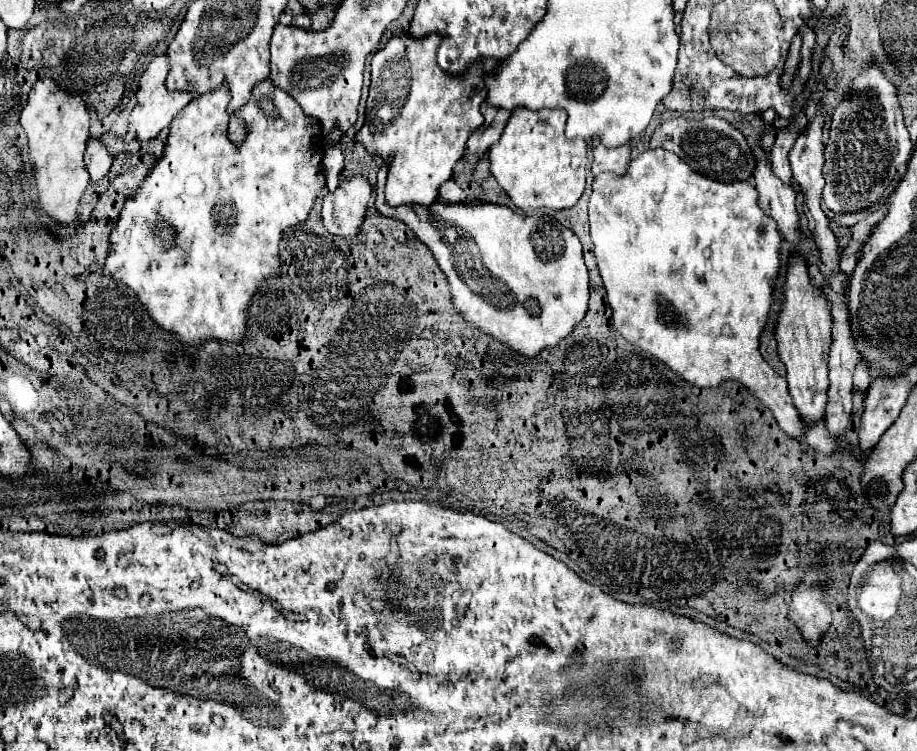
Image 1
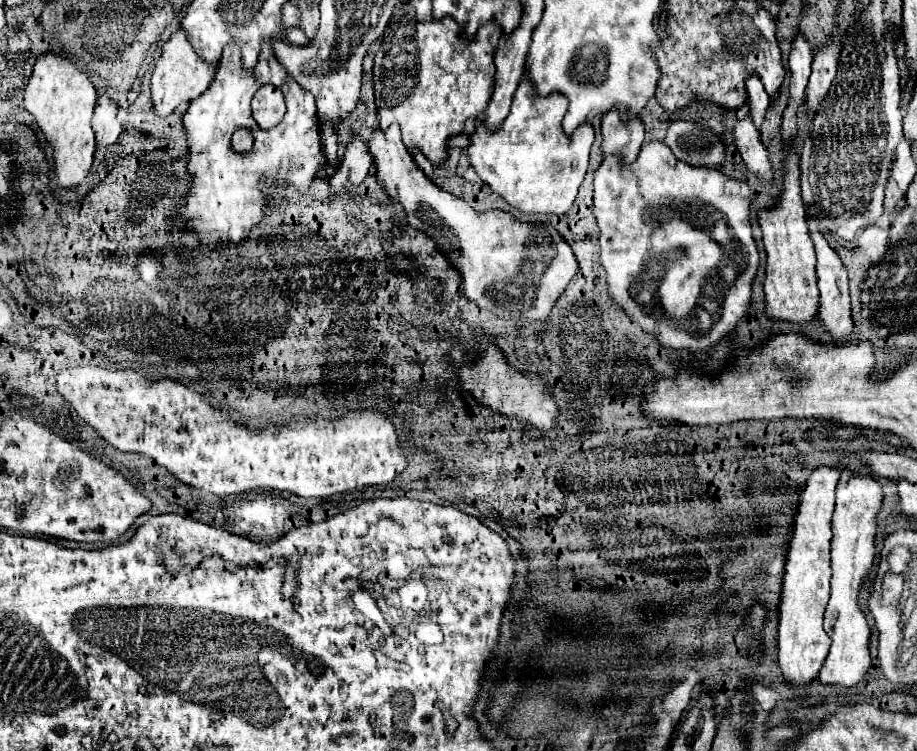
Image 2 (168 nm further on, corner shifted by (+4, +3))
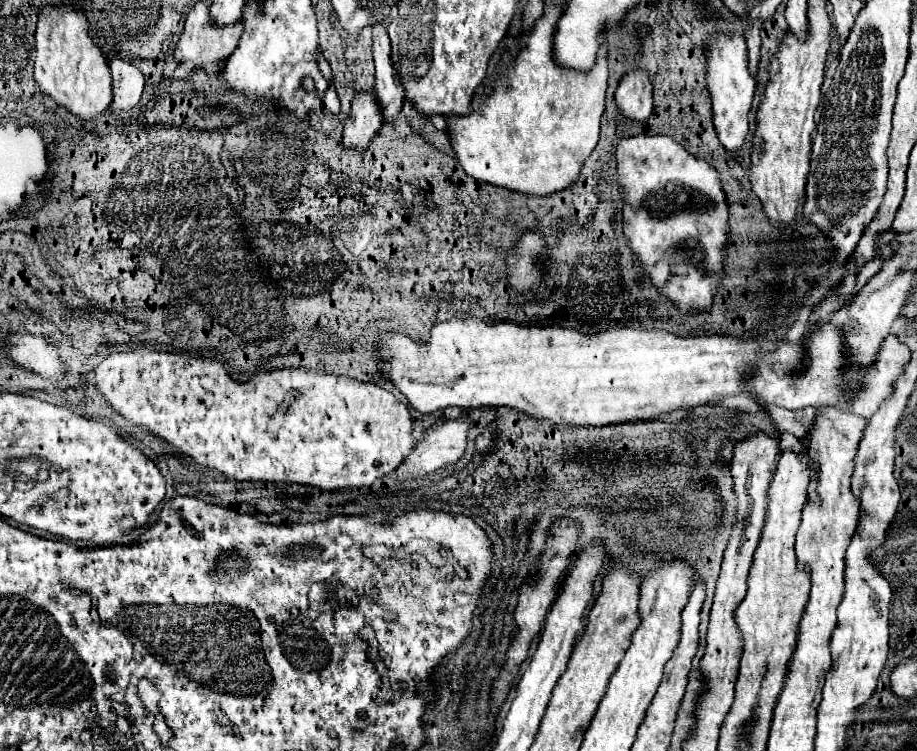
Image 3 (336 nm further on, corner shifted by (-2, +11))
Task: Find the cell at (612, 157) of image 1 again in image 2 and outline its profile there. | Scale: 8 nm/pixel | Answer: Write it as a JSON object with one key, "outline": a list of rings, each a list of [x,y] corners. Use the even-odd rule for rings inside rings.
{"outline":[[[613,108],[603,116],[601,124],[601,134],[603,134],[603,150],[607,154],[621,154],[623,162],[633,162],[641,150],[643,136],[645,136],[645,126],[643,120],[631,118],[623,122],[619,118],[619,112]]]}

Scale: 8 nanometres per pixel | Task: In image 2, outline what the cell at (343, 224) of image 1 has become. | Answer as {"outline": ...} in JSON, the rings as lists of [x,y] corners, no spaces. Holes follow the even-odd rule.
{"outline":[[[351,138],[345,148],[345,158],[341,160],[339,168],[329,180],[331,190],[339,192],[343,188],[359,186],[363,178],[371,172],[371,168],[373,168],[373,156],[369,152],[369,146],[361,138]]]}

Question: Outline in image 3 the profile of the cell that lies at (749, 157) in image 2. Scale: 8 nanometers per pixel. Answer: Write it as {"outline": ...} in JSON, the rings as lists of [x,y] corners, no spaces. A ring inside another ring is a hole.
{"outline":[[[715,34],[709,40],[709,58],[707,58],[707,82],[709,82],[709,90],[711,90],[711,98],[713,98],[713,124],[717,128],[719,140],[727,150],[741,150],[743,142],[745,142],[745,134],[749,134],[749,110],[753,104],[753,96],[755,96],[755,80],[751,78],[751,74],[747,72],[747,44],[743,40],[743,36],[721,36]]]}

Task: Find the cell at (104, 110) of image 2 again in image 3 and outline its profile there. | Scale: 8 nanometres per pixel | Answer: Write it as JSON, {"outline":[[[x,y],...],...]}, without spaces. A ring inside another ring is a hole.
{"outline":[[[113,60],[111,76],[113,76],[113,104],[111,110],[131,110],[139,104],[143,92],[143,74],[125,60]]]}

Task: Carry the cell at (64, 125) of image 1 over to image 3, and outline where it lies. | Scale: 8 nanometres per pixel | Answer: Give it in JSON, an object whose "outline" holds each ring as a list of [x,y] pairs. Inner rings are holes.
{"outline":[[[47,6],[39,14],[35,40],[37,40],[35,82],[41,88],[41,92],[51,96],[61,108],[65,108],[79,120],[93,120],[93,118],[101,116],[111,106],[111,72],[109,72],[105,56],[101,54],[101,50],[93,44],[93,40],[89,36],[89,24],[87,24],[85,16],[81,12],[65,8],[65,6],[61,6],[61,8]]]}

